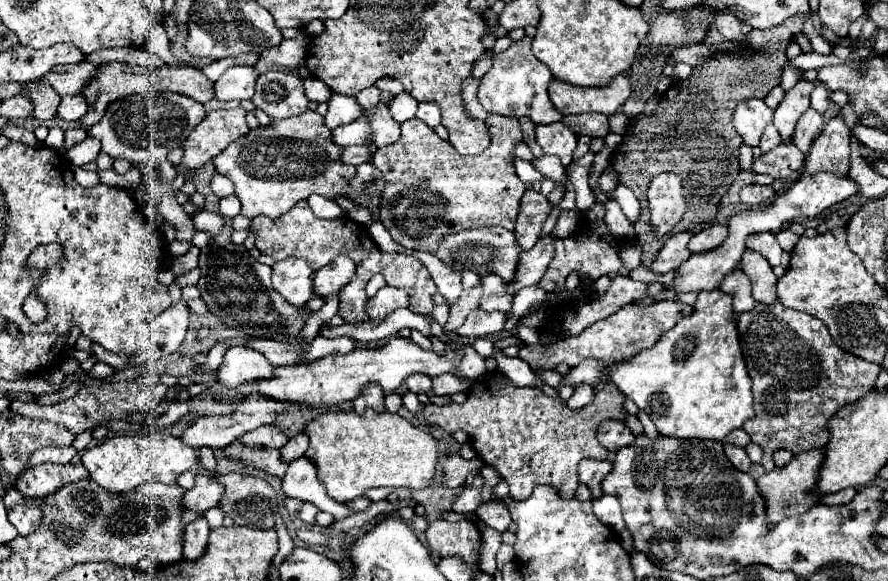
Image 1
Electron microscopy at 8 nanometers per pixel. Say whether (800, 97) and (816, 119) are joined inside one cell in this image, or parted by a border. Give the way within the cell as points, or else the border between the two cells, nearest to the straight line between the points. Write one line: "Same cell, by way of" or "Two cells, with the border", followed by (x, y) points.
Two cells, with the border (792, 144), (793, 134), (796, 125), (798, 124), (800, 117), (806, 112), (806, 109), (809, 109), (811, 106)

